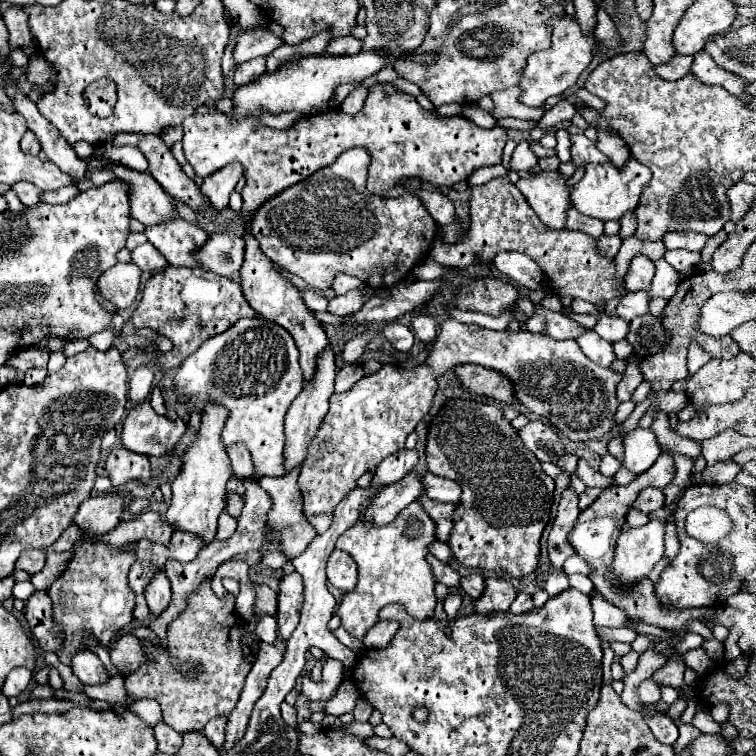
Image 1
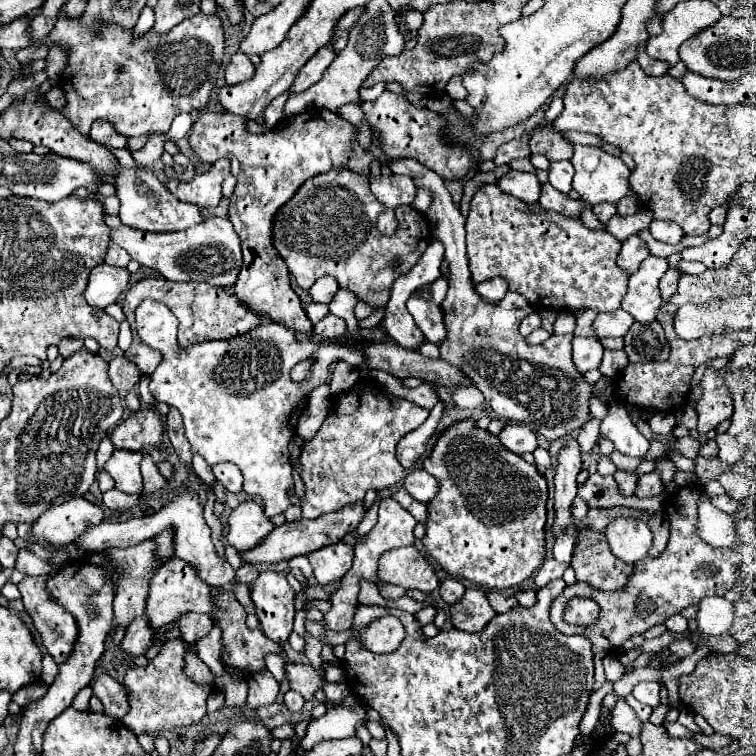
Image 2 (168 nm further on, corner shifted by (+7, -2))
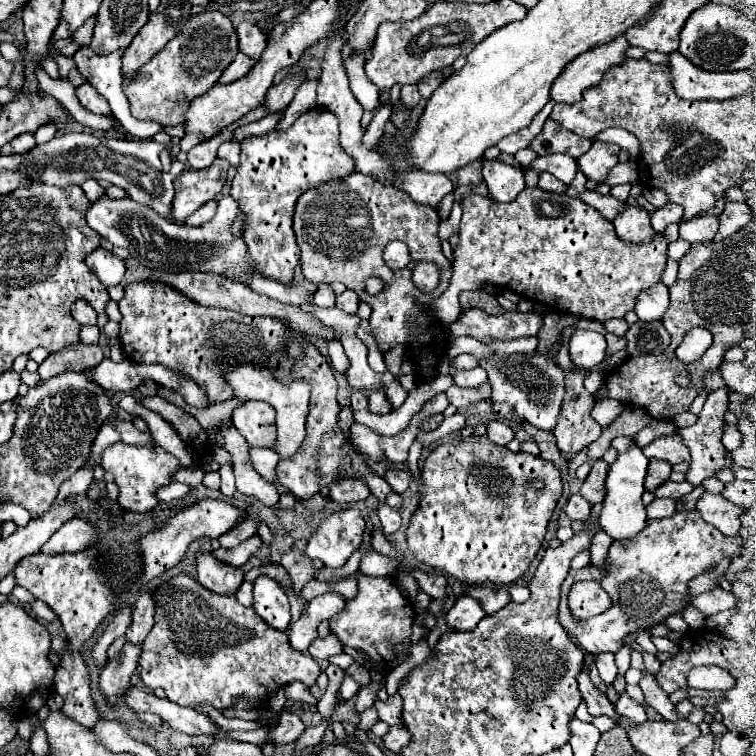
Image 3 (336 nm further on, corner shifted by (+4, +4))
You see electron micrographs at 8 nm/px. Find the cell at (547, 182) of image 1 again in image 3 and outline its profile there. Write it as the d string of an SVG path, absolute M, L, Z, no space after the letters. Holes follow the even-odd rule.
M484 160L482 172L490 196L498 202L512 202L516 194L526 188L524 172L498 160Z

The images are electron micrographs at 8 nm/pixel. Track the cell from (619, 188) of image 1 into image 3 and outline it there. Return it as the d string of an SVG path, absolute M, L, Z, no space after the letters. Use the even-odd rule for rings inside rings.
M594 140L592 148L578 158L578 168L586 178L594 180L596 184L604 184L608 172L618 164L618 152L620 146Z

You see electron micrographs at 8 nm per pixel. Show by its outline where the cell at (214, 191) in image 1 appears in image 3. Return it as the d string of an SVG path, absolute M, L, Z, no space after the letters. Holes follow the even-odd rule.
M216 158L210 168L204 170L184 170L176 180L176 196L172 204L172 214L176 222L196 212L208 200L214 200L226 182L226 172L230 164L224 158Z

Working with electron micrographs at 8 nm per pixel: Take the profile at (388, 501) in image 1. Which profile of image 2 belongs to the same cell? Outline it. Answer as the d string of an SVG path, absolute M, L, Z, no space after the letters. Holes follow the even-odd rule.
M355 502L353 506L345 506L345 510L339 510L337 514L325 514L325 516L315 518L315 520L301 518L301 520L295 520L295 522L285 522L285 524L273 528L255 548L239 552L239 556L243 558L245 564L273 564L273 562L281 562L281 560L301 556L301 554L311 554L311 550L319 550L323 546L335 544L345 534L353 532L359 526L359 522L363 520L365 510L367 508L363 506L363 502Z

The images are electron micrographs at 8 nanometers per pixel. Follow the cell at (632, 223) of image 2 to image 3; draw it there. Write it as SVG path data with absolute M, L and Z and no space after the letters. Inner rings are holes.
M584 190L584 192L580 194L580 200L586 202L586 204L590 204L592 208L596 208L596 210L598 210L606 220L610 220L610 222L614 222L616 216L620 214L620 210L626 208L626 204L622 204L620 200L616 200L616 198L612 198L612 196L600 196L600 194L592 192L592 190Z

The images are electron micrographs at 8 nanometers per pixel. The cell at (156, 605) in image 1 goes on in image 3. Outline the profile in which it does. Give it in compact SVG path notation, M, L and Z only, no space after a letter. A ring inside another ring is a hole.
M124 644L118 658L110 658L100 674L100 690L114 702L130 688L130 676L140 660L140 644Z

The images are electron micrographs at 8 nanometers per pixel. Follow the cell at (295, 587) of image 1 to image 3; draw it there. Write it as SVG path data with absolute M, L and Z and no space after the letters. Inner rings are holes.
M258 576L254 580L254 606L260 618L276 628L286 630L290 624L290 602L284 588L270 576Z

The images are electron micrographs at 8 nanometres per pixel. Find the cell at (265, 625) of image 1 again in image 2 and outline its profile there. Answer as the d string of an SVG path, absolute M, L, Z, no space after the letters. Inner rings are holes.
M269 654L269 658L265 658L265 664L267 664L267 670L273 674L273 678L281 684L285 680L285 662L275 654Z

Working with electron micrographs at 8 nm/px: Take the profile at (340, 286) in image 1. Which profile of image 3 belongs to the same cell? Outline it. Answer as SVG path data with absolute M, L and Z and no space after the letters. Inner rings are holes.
M320 282L318 290L314 294L314 304L322 306L322 308L332 308L334 302L336 302L336 296L334 296L332 286L328 282Z

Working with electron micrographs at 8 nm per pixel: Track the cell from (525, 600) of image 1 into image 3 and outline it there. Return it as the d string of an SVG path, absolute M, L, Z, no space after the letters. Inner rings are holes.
M470 586L466 590L468 596L480 600L482 608L486 610L486 614L494 614L496 610L504 608L506 604L510 604L510 592L506 586L500 588L492 588L492 586Z

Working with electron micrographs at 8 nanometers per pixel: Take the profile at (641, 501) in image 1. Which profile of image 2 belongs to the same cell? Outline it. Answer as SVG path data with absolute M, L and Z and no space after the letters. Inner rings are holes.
M657 472L639 476L637 488L635 488L635 496L651 498L651 496L659 496L661 492L663 492L663 482L661 482L661 476Z

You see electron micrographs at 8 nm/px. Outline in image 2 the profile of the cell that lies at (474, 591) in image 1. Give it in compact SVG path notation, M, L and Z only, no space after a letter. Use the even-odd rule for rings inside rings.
M447 578L439 586L439 594L441 594L445 604L455 604L457 600L461 600L463 592L465 592L465 586L459 580L455 580L455 578Z

